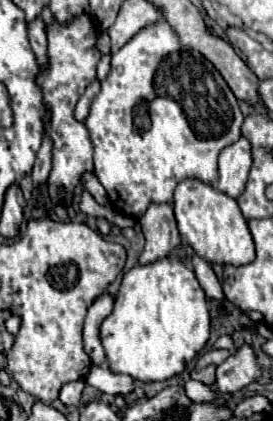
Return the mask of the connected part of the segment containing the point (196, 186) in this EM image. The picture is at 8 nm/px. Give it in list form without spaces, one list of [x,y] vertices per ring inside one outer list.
[[[183,180],[175,188],[175,218],[181,238],[209,264],[243,266],[255,260],[255,244],[237,202],[199,180]]]

